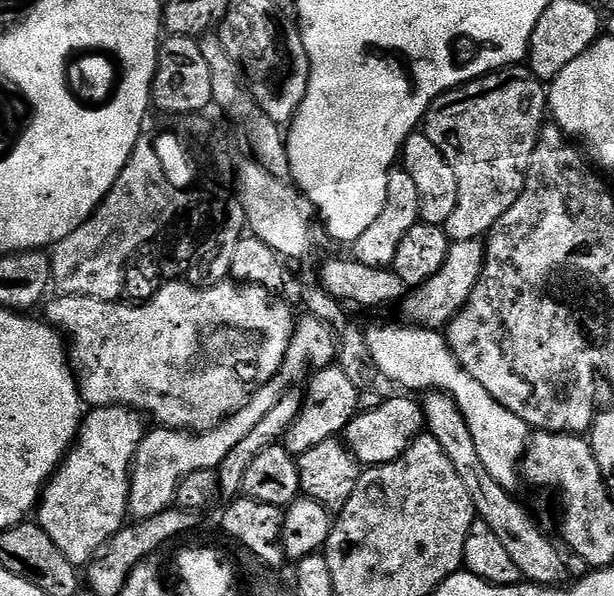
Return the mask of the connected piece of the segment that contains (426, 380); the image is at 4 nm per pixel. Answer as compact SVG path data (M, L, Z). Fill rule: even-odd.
M388 323L385 327L367 328L369 353L375 370L380 370L390 382L405 387L408 393L445 391L462 409L466 423L470 425L474 445L478 445L478 457L482 457L482 465L486 465L486 473L490 473L498 485L515 488L520 461L530 442L528 423L494 401L494 397L490 397L490 393L486 393L486 389L482 389L482 385L478 385L478 381L474 381L466 369L462 369L452 346L439 330L415 325L403 326Z

